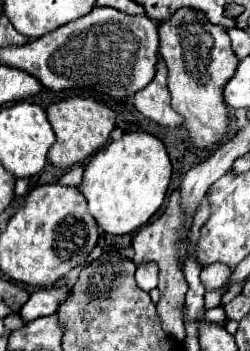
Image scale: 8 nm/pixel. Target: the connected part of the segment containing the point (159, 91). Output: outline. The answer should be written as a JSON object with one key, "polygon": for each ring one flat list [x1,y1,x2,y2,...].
{"polygon":[[163,59,157,61,157,71,155,71,155,79,143,89,135,93,135,107,137,111,141,111,147,119,159,123,159,125,167,125,167,127,177,127,183,123,181,115,175,113,169,105,171,95,167,89,167,65,163,63]]}

